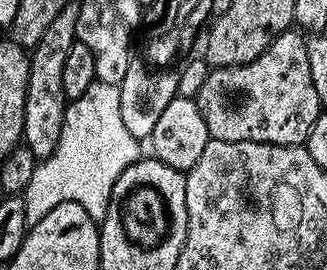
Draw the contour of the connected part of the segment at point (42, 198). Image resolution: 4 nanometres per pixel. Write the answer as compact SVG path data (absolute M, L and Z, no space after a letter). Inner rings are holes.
M95 80L81 99L68 104L57 151L36 164L33 179L29 179L29 187L21 194L28 226L45 219L53 207L70 201L81 203L93 220L101 223L109 211L113 183L117 183L125 167L140 160L139 145L140 138L129 135L121 120L119 87Z

